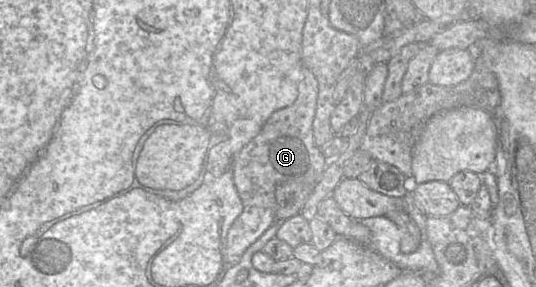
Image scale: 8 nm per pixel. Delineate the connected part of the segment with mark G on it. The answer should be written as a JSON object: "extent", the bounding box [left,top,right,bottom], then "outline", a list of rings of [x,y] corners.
{"extent":[227,66,327,266],"outline":[[[303,66],[296,100],[291,105],[273,112],[236,158],[233,180],[243,210],[227,234],[227,259],[232,266],[240,262],[247,248],[275,222],[276,186],[286,182],[317,184],[322,176],[327,159],[322,154],[322,149],[316,145],[313,136],[318,89],[316,77]]]}

